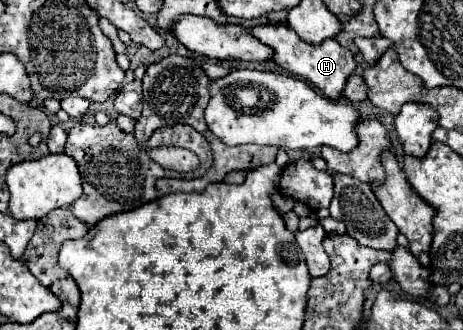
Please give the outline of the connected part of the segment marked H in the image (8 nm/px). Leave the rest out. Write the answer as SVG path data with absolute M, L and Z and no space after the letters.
M288 24L258 26L258 40L274 50L272 60L278 66L282 66L284 70L288 70L294 76L300 76L300 78L312 82L312 86L316 86L316 90L320 90L330 100L338 100L342 96L346 80L356 68L352 52L348 48L340 46L336 40L330 38L330 40L324 40L322 44L314 46L314 44L308 44L308 42L300 40L298 34L292 32L292 28L288 28Z

